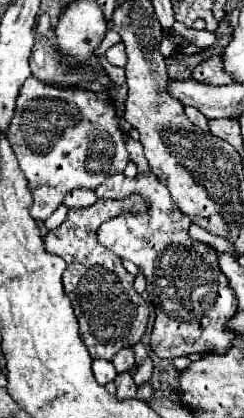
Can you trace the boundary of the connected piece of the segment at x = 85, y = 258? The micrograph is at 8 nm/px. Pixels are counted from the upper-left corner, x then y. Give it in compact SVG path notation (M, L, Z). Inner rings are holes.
M132 194L128 198L120 198L120 200L98 200L96 204L88 206L88 208L70 208L66 220L56 228L50 230L44 238L44 248L50 254L56 254L60 258L66 260L66 270L62 274L62 282L64 282L64 290L74 306L74 314L80 322L80 336L90 352L92 358L104 358L104 360L112 360L114 354L118 350L122 350L124 346L134 346L144 330L146 330L146 322L148 322L148 304L146 300L134 290L134 276L126 272L126 268L122 266L122 260L118 256L114 256L112 251L101 245L97 240L96 230L102 222L112 220L120 214L144 214L148 212L148 202L144 198L140 198L140 194Z

